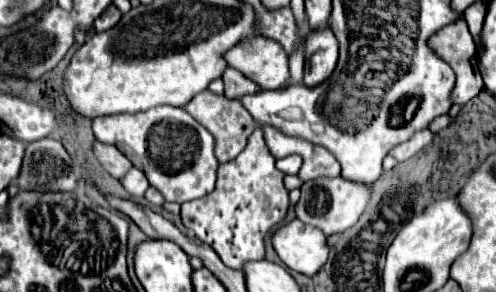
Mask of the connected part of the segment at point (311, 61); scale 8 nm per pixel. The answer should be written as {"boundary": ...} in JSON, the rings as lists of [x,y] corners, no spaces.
{"boundary":[[[331,29],[311,31],[305,37],[305,77],[307,87],[323,83],[337,65],[337,39]]]}

